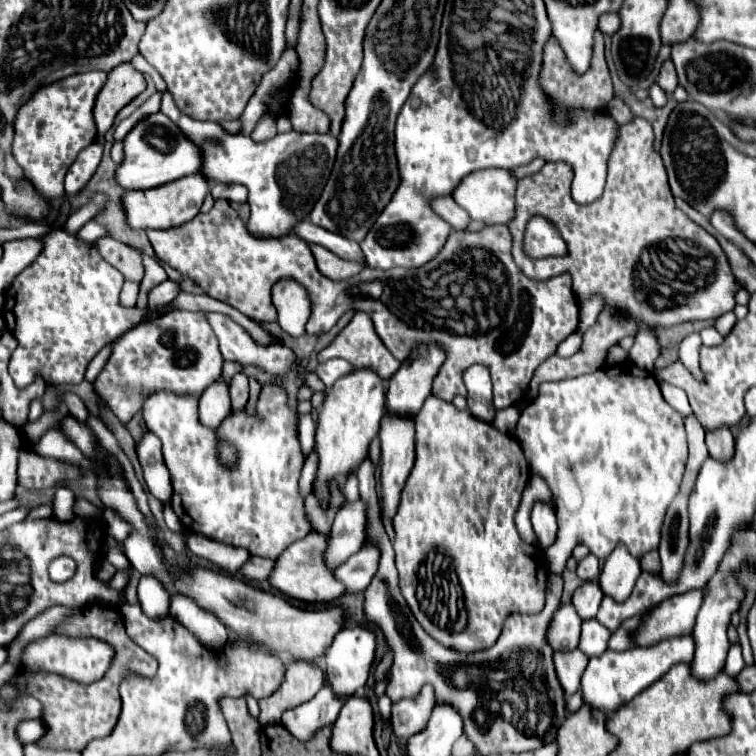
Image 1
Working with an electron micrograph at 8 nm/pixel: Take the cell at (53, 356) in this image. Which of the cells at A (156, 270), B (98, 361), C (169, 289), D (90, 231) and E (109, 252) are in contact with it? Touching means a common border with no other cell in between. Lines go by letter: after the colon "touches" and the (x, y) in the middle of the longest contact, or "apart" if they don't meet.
A: touches (141, 308)
B: touches (93, 357)
C: touches (158, 305)
D: touches (84, 239)
E: touches (108, 261)

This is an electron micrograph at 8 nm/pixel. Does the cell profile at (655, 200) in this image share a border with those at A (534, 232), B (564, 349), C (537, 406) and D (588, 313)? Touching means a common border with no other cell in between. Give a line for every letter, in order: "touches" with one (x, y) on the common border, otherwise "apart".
A: touches (556, 230)
B: touches (575, 352)
C: touches (563, 380)
D: touches (599, 312)

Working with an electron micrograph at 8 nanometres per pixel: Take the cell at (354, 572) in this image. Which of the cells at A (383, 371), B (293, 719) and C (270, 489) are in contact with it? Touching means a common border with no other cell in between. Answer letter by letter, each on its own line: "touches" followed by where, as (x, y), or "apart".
A: apart
B: apart
C: apart

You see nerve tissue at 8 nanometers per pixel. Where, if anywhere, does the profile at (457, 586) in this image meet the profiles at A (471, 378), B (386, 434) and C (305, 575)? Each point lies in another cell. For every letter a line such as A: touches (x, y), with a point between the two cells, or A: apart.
A: touches (479, 419)
B: touches (412, 467)
C: apart

